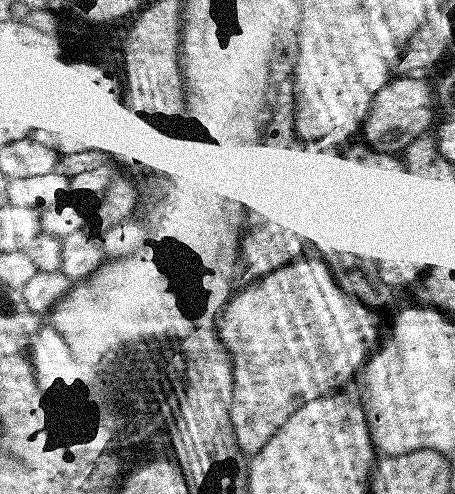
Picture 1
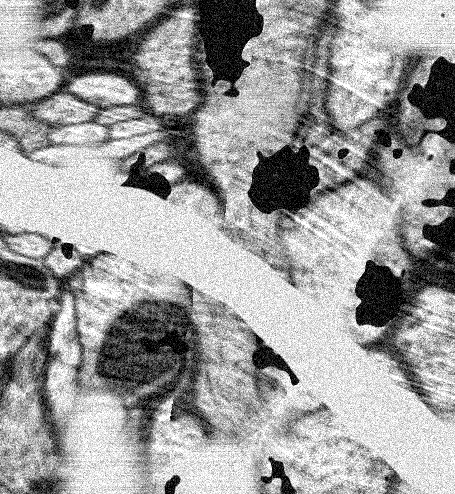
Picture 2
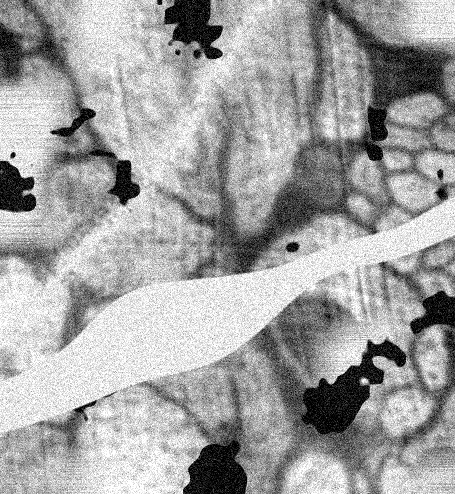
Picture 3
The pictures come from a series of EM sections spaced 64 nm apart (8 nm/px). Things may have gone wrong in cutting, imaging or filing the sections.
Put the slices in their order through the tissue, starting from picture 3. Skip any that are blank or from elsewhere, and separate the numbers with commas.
3, 1, 2

